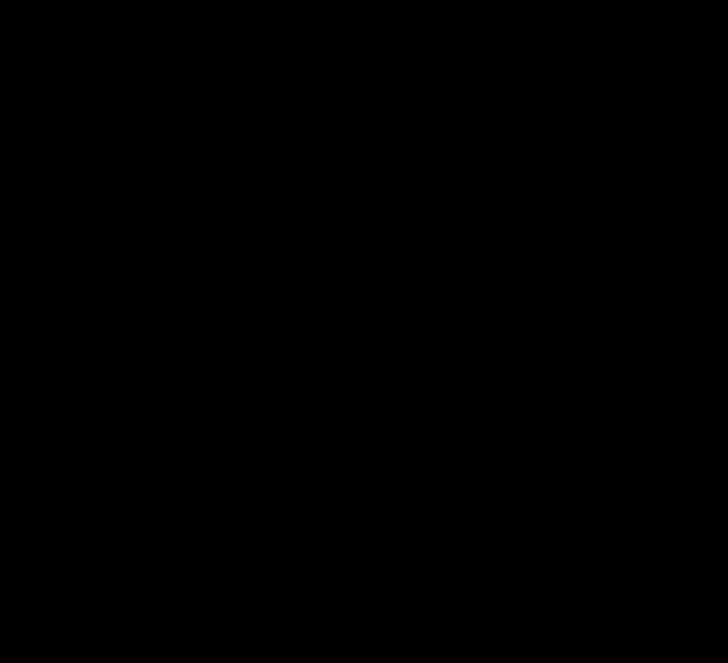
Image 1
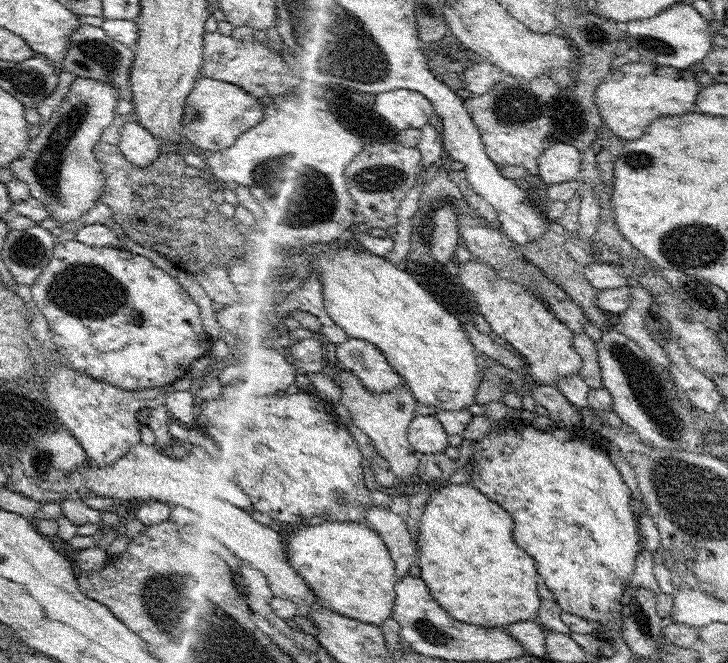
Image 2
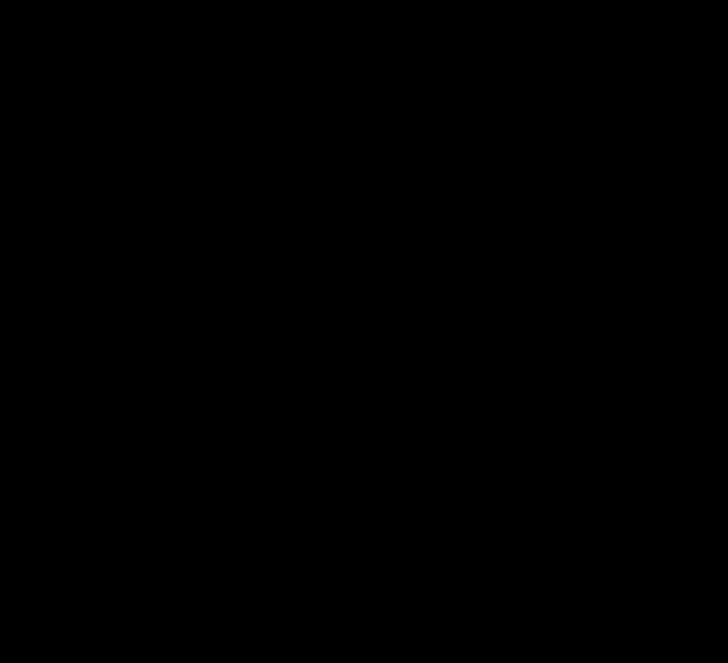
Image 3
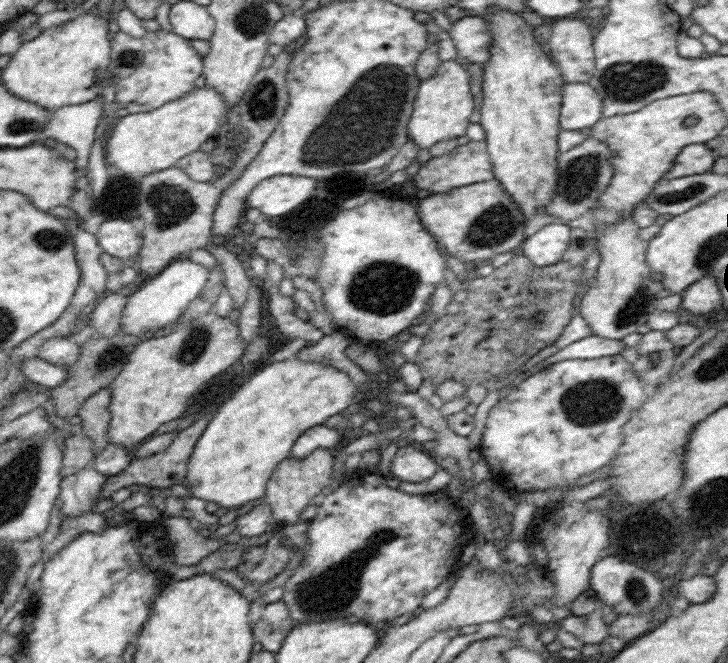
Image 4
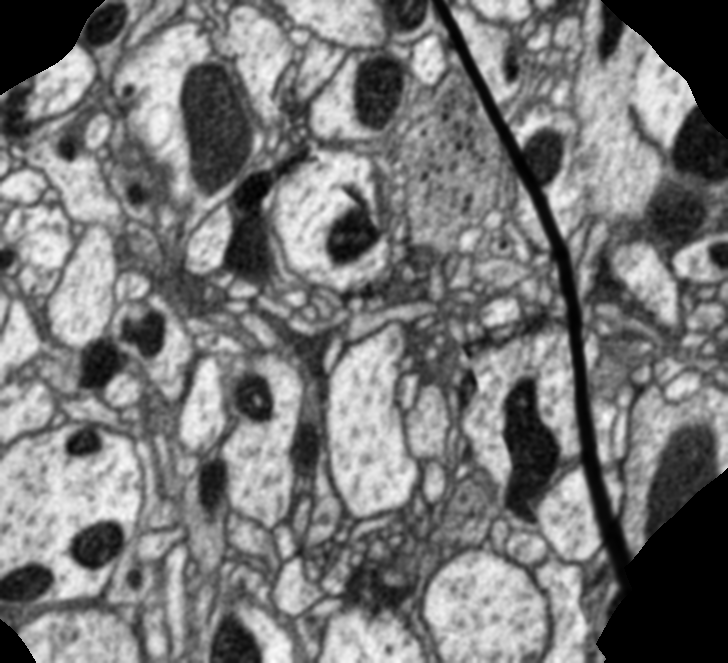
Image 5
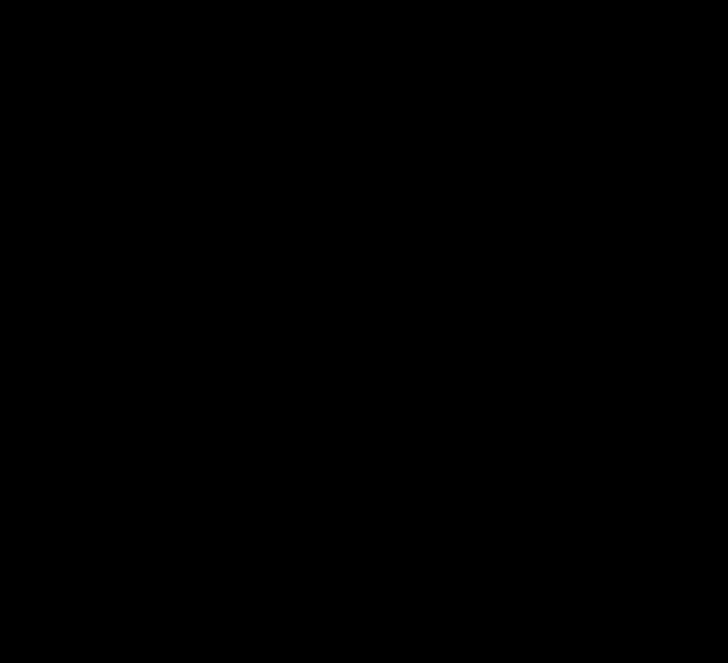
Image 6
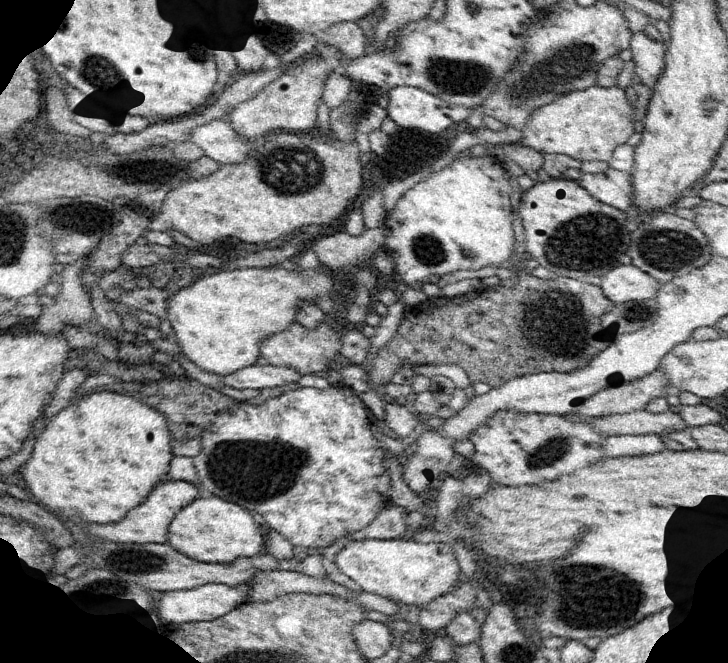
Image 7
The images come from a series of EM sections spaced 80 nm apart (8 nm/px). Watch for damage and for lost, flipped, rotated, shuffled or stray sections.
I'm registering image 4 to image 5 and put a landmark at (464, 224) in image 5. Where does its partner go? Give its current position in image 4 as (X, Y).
(453, 382)

